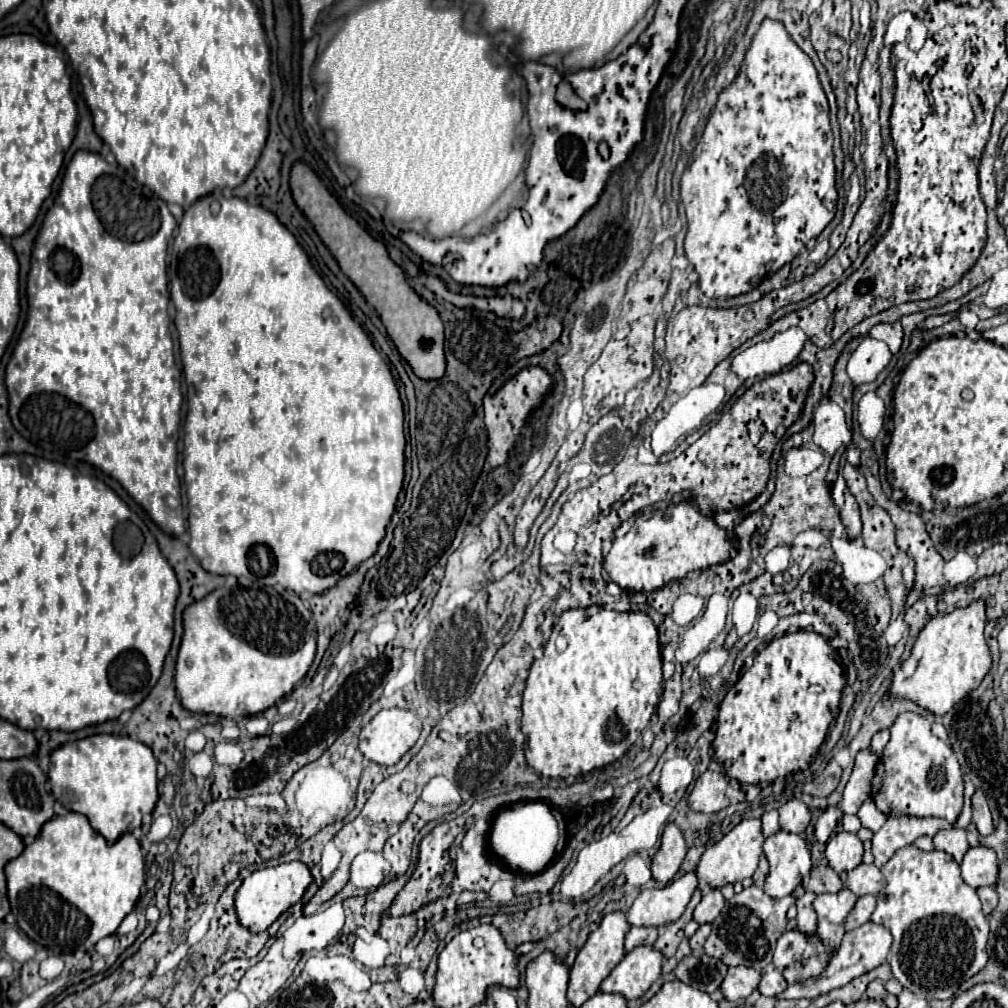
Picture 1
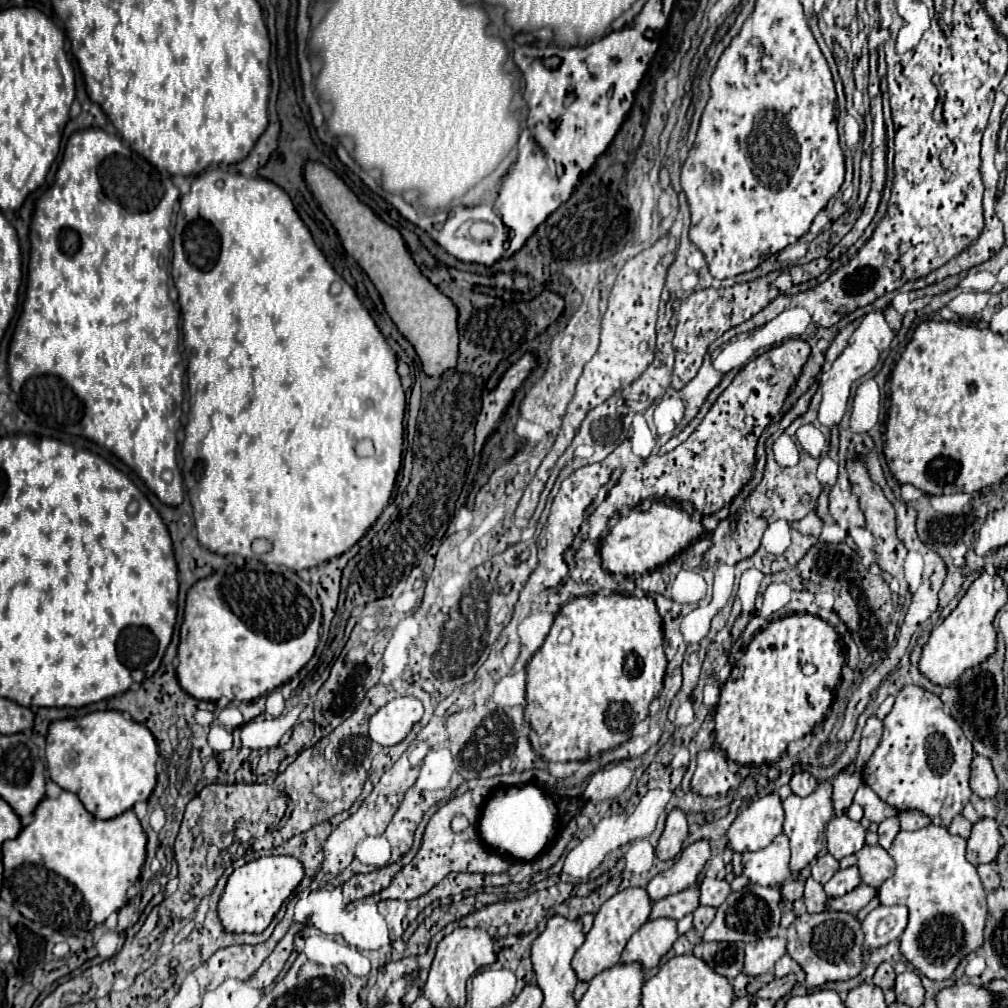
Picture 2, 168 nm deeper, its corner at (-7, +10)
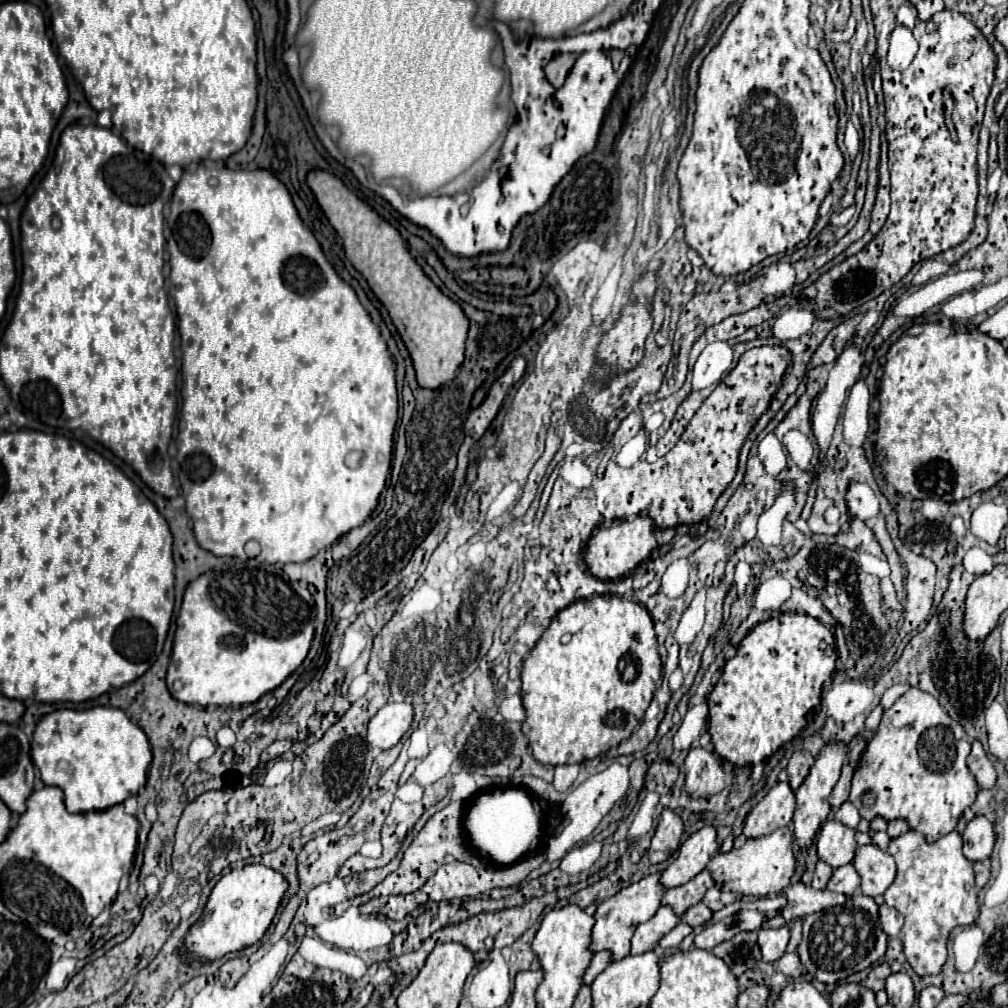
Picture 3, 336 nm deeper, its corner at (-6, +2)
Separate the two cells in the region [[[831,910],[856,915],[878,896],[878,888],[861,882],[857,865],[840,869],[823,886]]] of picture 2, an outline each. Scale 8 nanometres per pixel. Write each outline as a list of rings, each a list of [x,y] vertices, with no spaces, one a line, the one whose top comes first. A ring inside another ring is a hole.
[[[853,865],[846,869],[840,869],[835,875],[828,880],[823,886],[824,892],[828,898],[839,899],[843,895],[847,895],[853,889],[860,885],[861,878],[857,865]]]
[[[860,882],[860,885],[847,895],[843,895],[839,899],[829,898],[829,906],[831,910],[856,915],[860,909],[864,909],[876,896],[878,896],[877,887]]]

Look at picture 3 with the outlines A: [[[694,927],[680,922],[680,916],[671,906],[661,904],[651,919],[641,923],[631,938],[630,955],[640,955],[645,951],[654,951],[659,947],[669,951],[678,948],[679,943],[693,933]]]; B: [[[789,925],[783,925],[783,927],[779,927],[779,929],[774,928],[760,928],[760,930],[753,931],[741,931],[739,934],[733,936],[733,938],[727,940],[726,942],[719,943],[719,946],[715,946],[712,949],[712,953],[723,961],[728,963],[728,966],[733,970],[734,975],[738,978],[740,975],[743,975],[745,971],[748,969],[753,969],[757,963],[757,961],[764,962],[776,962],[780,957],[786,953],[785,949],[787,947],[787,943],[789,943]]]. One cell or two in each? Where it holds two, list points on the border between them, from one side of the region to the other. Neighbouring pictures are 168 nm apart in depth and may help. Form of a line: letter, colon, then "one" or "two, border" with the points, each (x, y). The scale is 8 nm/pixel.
A: two, border (679, 923), (656, 943), (658, 947)
B: two, border (759, 930), (757, 944), (762, 959)

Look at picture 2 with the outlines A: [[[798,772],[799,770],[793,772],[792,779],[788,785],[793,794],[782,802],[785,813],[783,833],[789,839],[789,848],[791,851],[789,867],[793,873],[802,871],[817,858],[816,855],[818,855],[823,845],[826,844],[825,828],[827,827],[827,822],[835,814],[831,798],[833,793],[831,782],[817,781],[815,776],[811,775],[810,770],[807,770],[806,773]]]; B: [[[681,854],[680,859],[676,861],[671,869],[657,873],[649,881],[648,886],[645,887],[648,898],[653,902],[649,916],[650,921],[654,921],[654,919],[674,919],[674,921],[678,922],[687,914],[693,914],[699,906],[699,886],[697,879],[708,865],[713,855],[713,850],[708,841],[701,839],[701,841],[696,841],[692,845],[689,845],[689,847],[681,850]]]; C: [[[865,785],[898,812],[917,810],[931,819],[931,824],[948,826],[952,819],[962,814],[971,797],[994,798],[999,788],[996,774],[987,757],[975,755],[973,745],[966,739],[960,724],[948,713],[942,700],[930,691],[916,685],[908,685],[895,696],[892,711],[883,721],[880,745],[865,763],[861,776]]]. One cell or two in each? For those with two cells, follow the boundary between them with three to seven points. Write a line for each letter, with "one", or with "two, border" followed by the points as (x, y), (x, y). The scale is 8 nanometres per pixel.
A: two, border (819, 782), (809, 794), (803, 797), (793, 794)
B: two, border (697, 885), (692, 885), (653, 902)
C: two, border (975, 755), (970, 764), (970, 776), (968, 779), (970, 790), (974, 794)

